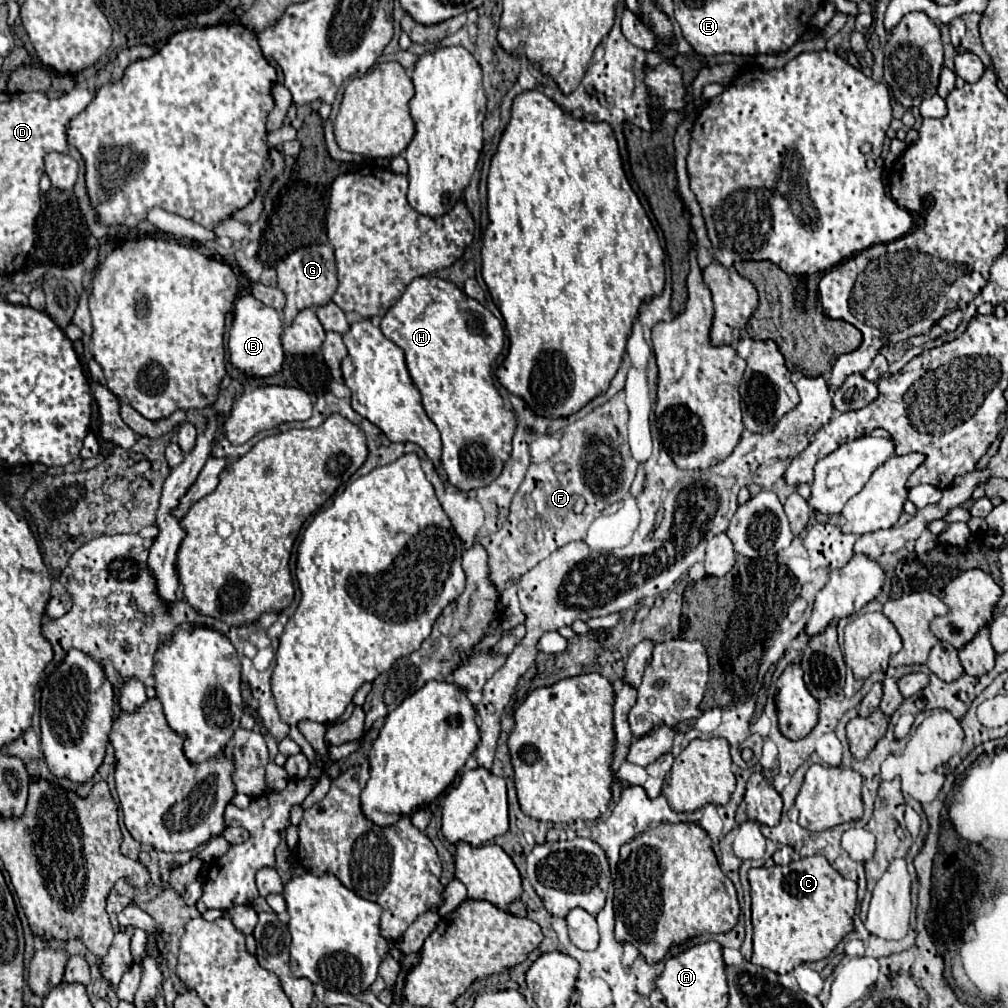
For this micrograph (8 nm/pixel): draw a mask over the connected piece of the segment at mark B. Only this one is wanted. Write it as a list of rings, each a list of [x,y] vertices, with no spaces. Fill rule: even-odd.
[[[239,297],[235,301],[235,317],[233,329],[229,333],[229,355],[231,363],[237,367],[239,373],[247,377],[271,377],[281,371],[283,367],[283,345],[281,345],[283,323],[279,313],[255,297]]]

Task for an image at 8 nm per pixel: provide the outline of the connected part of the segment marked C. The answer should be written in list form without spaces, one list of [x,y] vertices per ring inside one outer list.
[[[823,855],[805,857],[787,867],[759,867],[749,871],[753,899],[753,957],[751,963],[779,975],[807,961],[827,957],[853,931],[857,883],[839,875]]]

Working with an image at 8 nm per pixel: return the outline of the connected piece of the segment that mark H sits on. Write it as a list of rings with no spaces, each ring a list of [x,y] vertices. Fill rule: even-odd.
[[[419,277],[403,293],[403,297],[381,319],[383,335],[405,353],[407,371],[421,391],[423,407],[437,425],[443,439],[441,465],[453,487],[471,491],[493,483],[511,455],[511,439],[517,427],[513,409],[505,409],[503,397],[493,383],[493,363],[505,347],[505,333],[499,319],[479,301],[467,297],[453,283],[439,277]]]

